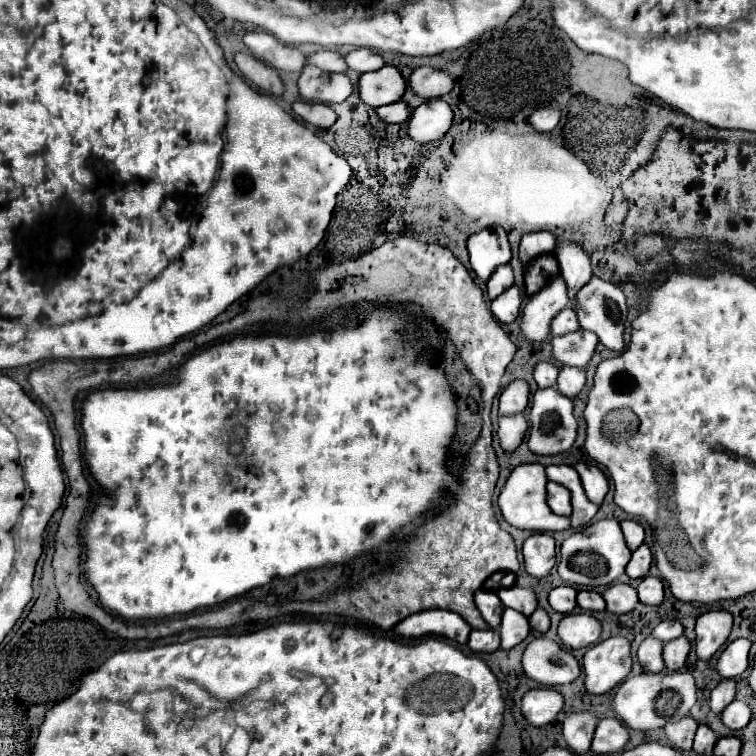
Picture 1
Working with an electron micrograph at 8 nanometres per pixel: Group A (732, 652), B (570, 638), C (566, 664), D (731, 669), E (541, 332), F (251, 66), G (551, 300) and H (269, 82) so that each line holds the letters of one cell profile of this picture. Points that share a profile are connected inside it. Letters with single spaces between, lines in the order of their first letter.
A D
B
C
E G
F H

